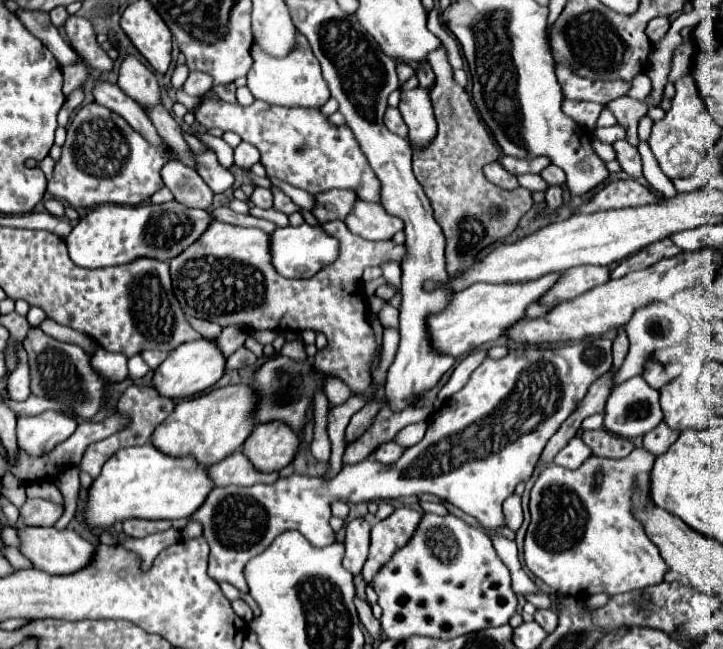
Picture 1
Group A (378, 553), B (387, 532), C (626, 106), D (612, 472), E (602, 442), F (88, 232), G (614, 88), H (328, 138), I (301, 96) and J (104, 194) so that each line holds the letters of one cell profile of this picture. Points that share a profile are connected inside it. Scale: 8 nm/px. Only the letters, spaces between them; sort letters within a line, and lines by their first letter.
A B
C
D
E
F
G
H
I
J

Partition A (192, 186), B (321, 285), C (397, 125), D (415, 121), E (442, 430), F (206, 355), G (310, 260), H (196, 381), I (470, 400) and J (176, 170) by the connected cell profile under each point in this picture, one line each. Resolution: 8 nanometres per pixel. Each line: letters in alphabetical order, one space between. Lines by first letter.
A J
B
C
D
E I
F H
G

